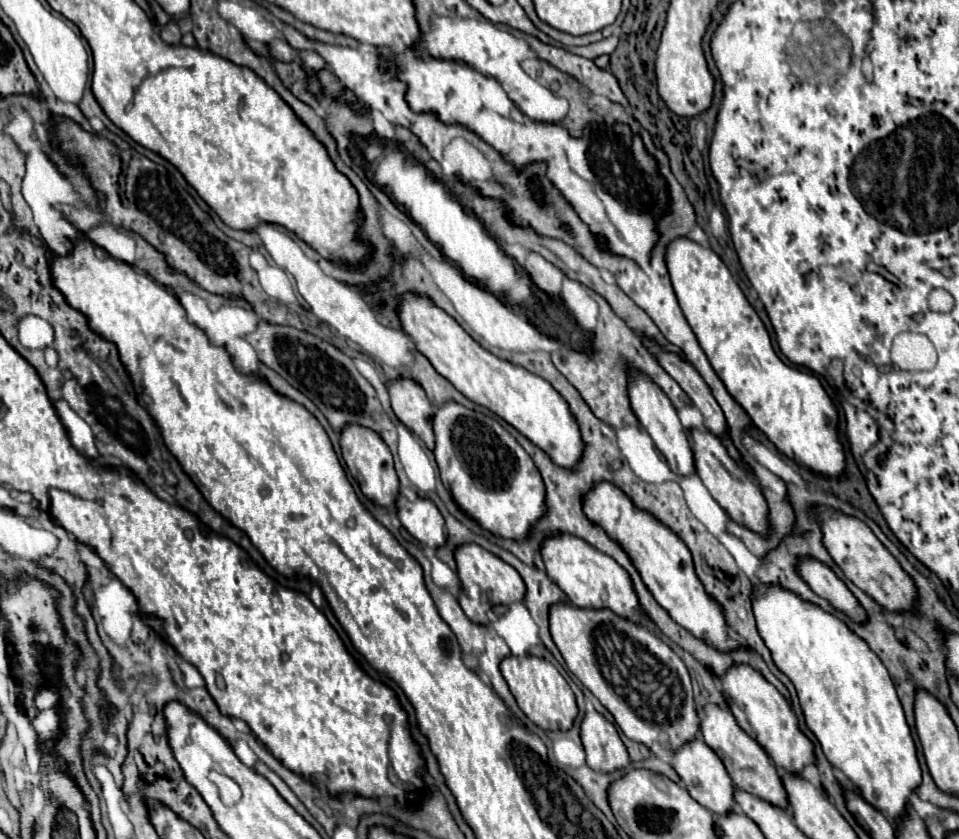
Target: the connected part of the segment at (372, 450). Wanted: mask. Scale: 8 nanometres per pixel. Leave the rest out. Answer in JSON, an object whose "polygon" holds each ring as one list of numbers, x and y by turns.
{"polygon":[[346,424,340,432,340,448,342,448,342,458,352,474,352,478,358,482,360,490,370,496,376,504,382,504,390,508,394,504,394,498,398,494,398,476,394,472,394,460,380,436,372,432,370,428,364,428,362,424]]}

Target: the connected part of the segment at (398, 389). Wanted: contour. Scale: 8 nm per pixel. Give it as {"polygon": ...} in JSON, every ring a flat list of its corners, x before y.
{"polygon":[[398,378,388,384,390,406,398,420,416,432,426,446,434,448,434,434,432,434,432,414,434,408,426,398,422,386,412,378]]}

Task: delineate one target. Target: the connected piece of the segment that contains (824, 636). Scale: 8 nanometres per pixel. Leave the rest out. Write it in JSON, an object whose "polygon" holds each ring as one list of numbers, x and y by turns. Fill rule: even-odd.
{"polygon":[[760,584,760,588,752,586,750,602,758,634,768,646,776,668,794,684,806,726,818,738,828,762,850,778,866,802,882,812,888,812,890,820,902,818,906,798,920,784,920,766,896,688,882,660,840,618,828,614,816,604,808,604,778,584]]}

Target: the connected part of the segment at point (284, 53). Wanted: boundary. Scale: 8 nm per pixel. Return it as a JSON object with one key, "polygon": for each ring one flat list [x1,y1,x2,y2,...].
{"polygon":[[272,42,272,44,270,44,270,52,272,52,274,58,278,58,278,60,282,60,282,62,290,62,290,60,296,60,296,58,298,58,298,50,290,48,290,46,284,44,284,42]]}

